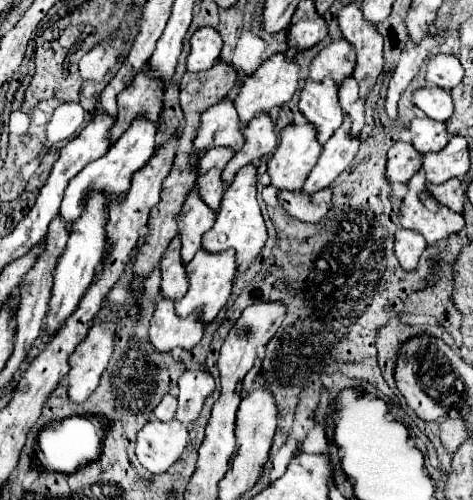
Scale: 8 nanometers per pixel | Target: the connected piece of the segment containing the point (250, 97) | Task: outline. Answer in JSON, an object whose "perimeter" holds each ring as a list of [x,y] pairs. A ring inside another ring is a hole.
{"perimeter":[[[275,53],[267,61],[263,61],[263,65],[243,81],[243,89],[241,89],[239,97],[235,99],[239,119],[243,123],[249,123],[251,117],[255,117],[259,111],[271,111],[273,107],[287,103],[297,89],[299,71],[301,71],[301,67],[295,61],[287,59],[287,53]]]}

